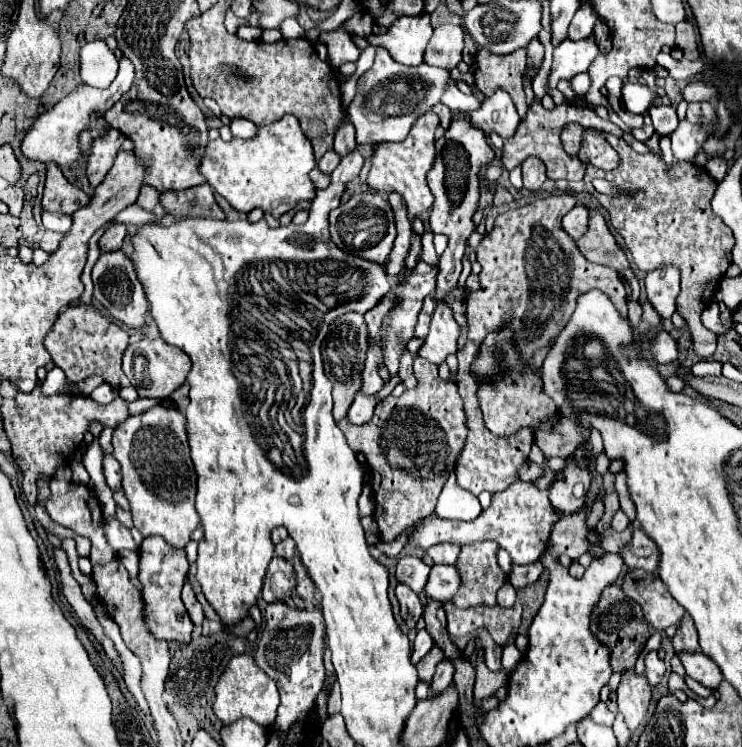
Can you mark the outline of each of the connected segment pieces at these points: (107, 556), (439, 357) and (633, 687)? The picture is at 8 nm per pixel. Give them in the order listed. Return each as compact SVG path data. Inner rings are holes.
M55 477L49 481L49 489L51 489L51 493L45 501L45 509L51 515L51 519L73 529L75 533L87 537L91 541L91 555L89 555L91 563L93 565L107 565L115 557L115 553L113 553L113 549L109 549L109 543L105 541L101 505L93 497L91 489L87 485L73 485L73 483L67 483L63 479L55 479Z
M437 305L429 335L417 355L427 359L429 363L441 365L447 359L447 355L457 353L457 337L459 337L459 325L453 319L451 307Z
M633 671L623 673L621 685L617 689L617 703L629 731L635 731L641 725L651 703L651 687L645 677L635 675Z

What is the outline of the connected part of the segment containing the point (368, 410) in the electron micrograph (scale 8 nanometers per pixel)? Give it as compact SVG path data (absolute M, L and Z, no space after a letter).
M357 393L349 413L347 413L347 421L355 423L355 425L363 425L365 421L369 421L373 417L373 409L379 405L379 399L375 395L363 395Z

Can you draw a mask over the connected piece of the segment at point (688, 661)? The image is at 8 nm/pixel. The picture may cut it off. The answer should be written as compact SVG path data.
M697 651L697 653L677 653L677 657L681 659L687 675L693 677L695 681L699 681L703 687L717 689L717 685L723 681L721 669L717 669L717 665L709 657L705 657L701 651Z

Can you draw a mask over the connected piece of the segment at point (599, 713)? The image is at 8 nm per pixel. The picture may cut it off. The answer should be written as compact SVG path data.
M603 701L597 703L597 707L589 713L589 717L595 721L595 723L601 723L601 725L613 725L615 721L615 715L607 709L607 705Z

